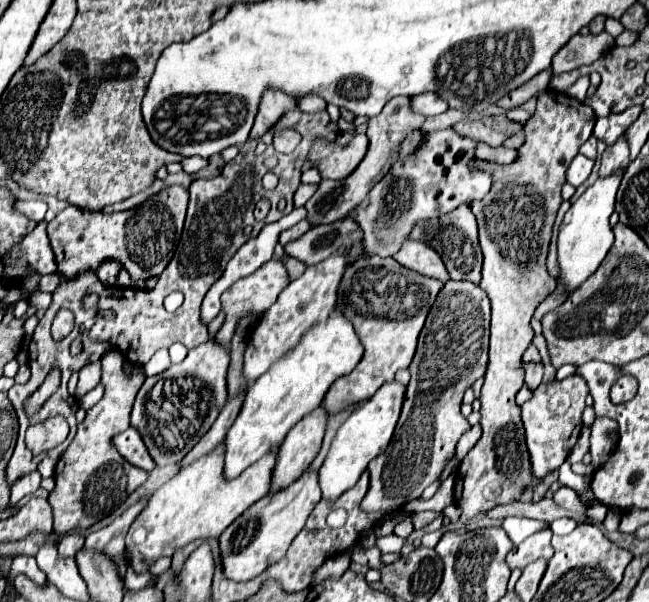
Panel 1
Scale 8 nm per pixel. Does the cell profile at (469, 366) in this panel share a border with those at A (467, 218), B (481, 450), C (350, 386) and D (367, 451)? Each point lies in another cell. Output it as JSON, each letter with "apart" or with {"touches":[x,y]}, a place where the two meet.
{"A":{"touches":[464,280]},"B":{"touches":[488,299]},"C":{"touches":[418,336]},"D":{"touches":[393,431]}}

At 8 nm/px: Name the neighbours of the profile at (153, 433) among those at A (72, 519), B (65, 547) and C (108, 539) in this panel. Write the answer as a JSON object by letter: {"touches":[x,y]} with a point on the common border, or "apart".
{"A":{"touches":[134,400]},"B":"apart","C":"apart"}

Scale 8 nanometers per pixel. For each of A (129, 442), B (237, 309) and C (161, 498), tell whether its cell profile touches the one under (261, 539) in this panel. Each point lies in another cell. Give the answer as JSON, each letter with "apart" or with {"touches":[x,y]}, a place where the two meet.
{"A":"apart","B":"apart","C":{"touches":[242,512]}}

